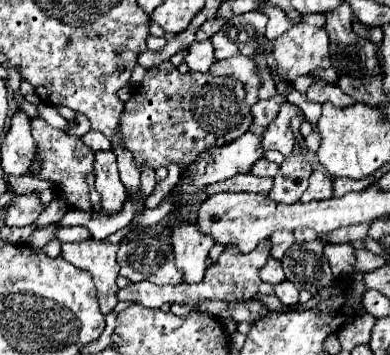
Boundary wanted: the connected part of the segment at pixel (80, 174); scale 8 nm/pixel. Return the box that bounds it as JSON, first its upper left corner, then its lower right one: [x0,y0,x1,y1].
[32,117,94,211]

